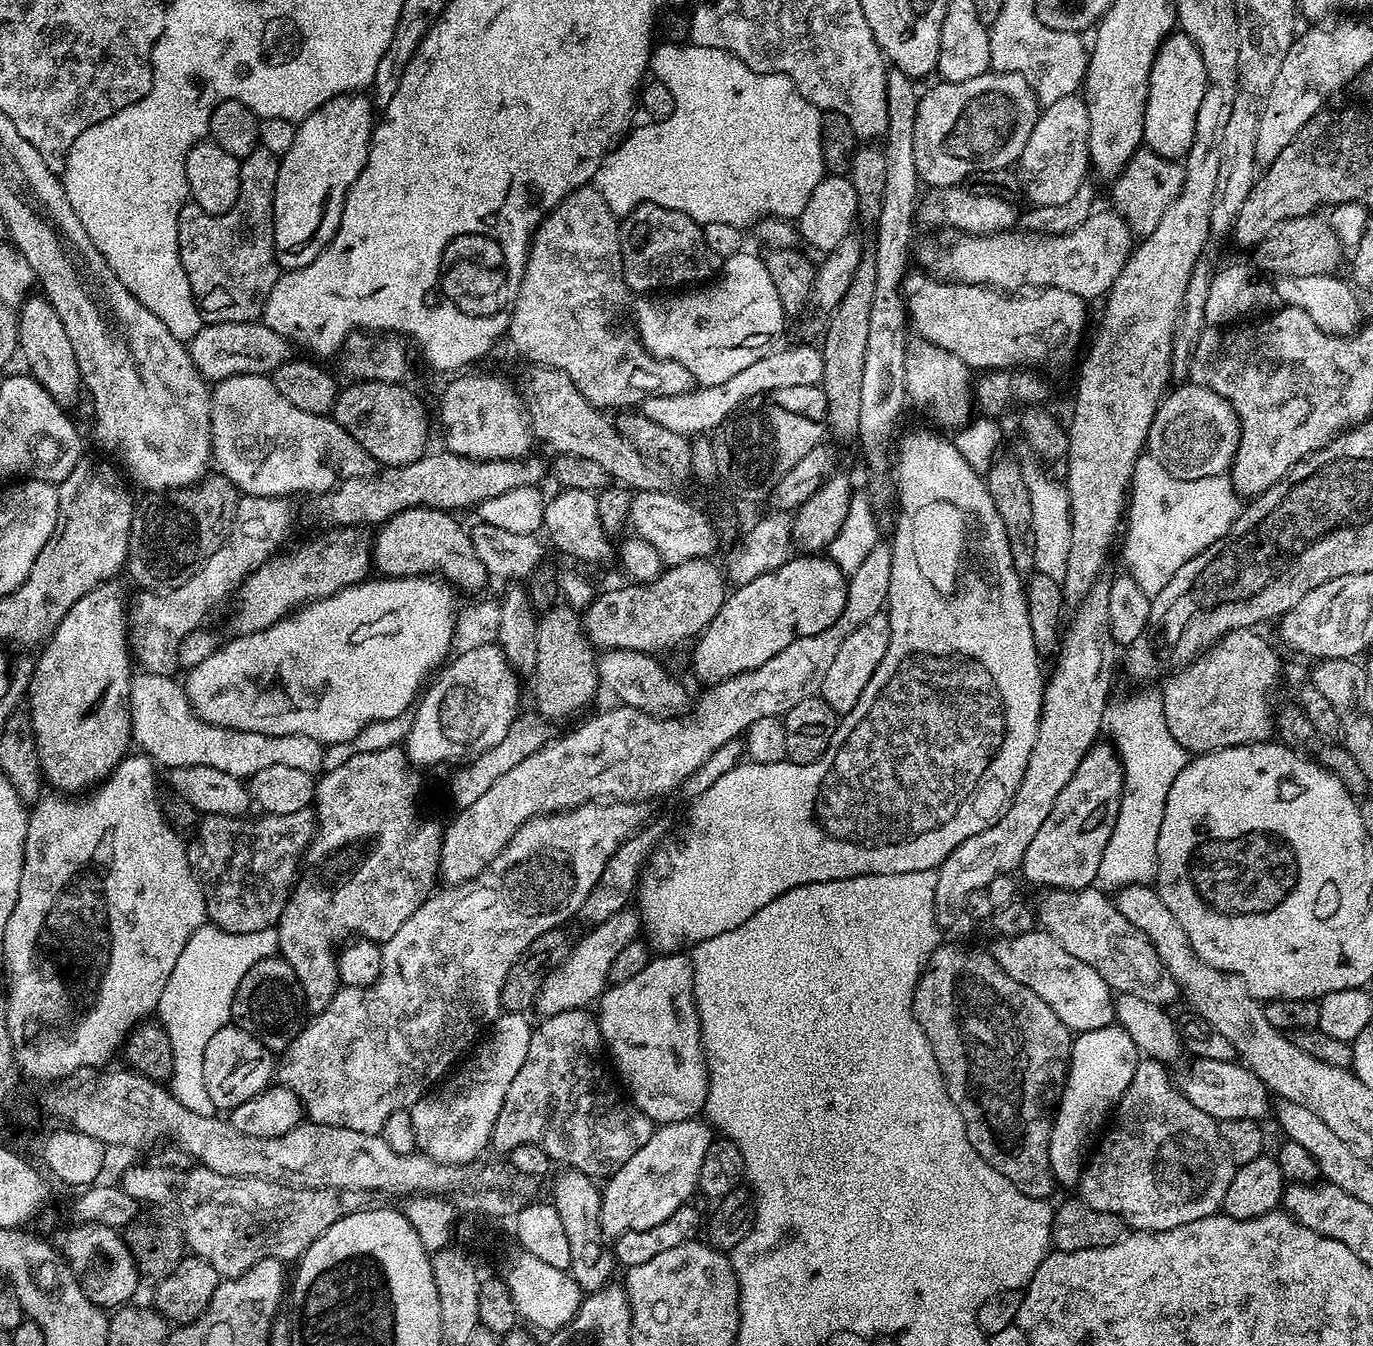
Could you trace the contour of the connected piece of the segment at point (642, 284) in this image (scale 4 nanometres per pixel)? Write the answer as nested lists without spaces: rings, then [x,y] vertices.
[[[639,204],[633,212],[629,212],[619,221],[618,227],[620,229],[620,253],[624,263],[624,281],[629,293],[656,294],[661,290],[676,290],[681,286],[711,281],[721,271],[722,261],[714,254],[714,250],[710,250],[710,246],[706,246],[703,227],[697,224],[694,218],[678,210],[670,210],[666,206],[657,204]]]

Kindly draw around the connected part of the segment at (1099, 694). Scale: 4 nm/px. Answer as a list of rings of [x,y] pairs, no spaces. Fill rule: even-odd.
[[[1101,578],[1090,586],[1086,598],[1075,605],[1072,622],[1067,623],[1062,636],[1062,645],[1055,657],[1056,669],[1047,677],[1044,685],[1044,701],[1038,722],[1038,734],[1034,738],[1034,748],[1026,762],[1022,782],[1002,818],[994,822],[982,834],[966,838],[935,869],[938,886],[934,886],[934,910],[936,923],[947,930],[960,912],[965,911],[970,894],[974,890],[987,888],[999,876],[1015,873],[1024,863],[1026,846],[1038,834],[1042,822],[1050,815],[1062,786],[1074,778],[1078,762],[1097,743],[1104,723],[1102,714],[1108,709],[1112,692],[1112,679],[1116,676],[1116,651],[1118,645],[1110,628],[1110,590],[1112,580]]]

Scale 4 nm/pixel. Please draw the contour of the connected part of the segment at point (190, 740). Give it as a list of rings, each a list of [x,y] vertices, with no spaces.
[[[147,670],[141,672],[141,676],[140,673],[133,675],[132,689],[128,695],[128,708],[132,711],[131,739],[134,741],[135,747],[137,744],[146,755],[153,756],[153,758],[160,764],[165,764],[165,769],[185,768],[186,766],[212,766],[214,770],[222,770],[231,776],[250,778],[254,774],[258,774],[258,770],[266,770],[266,766],[294,766],[294,770],[306,770],[313,774],[319,773],[321,769],[325,767],[325,745],[318,743],[314,738],[310,738],[309,736],[267,736],[266,734],[258,734],[257,732],[243,732],[242,730],[234,730],[233,728],[223,728],[222,726],[207,724],[206,721],[200,719],[200,717],[196,715],[196,711],[193,710],[192,703],[188,701],[188,696],[184,693],[183,687],[181,687],[179,683],[175,684],[175,679],[173,679],[172,676],[160,676],[157,672],[150,672]]]

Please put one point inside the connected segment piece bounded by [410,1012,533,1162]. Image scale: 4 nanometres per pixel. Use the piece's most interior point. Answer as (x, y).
(454, 1124)

